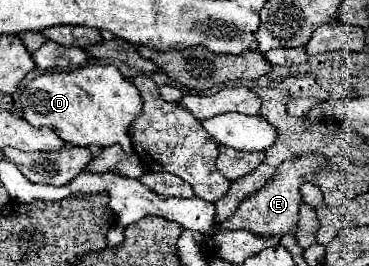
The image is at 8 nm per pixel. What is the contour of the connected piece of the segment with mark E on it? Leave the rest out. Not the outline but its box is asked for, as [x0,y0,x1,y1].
[217,156,323,236]

